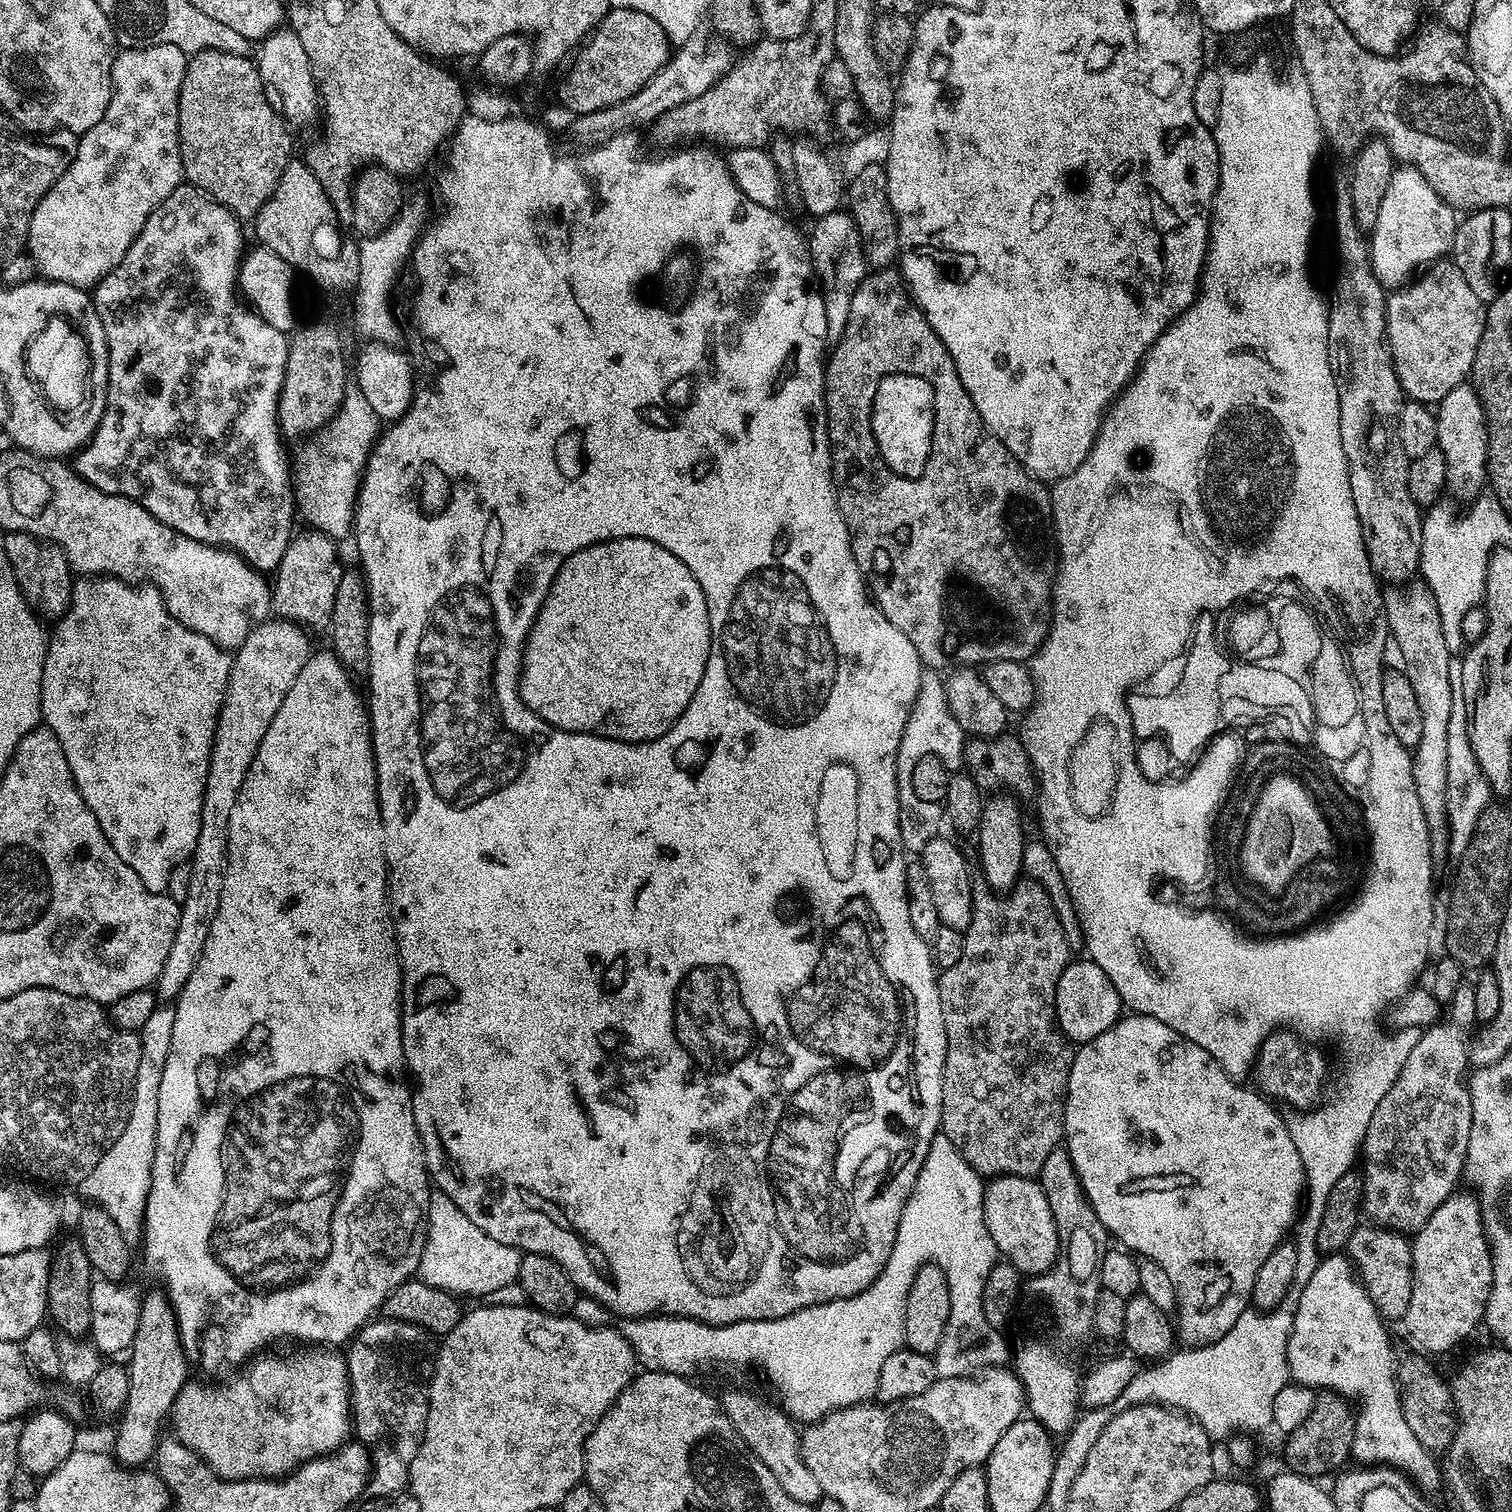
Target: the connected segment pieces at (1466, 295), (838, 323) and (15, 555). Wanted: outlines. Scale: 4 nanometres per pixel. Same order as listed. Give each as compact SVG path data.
M1441 258L1427 265L1415 279L1395 289L1385 299L1384 325L1388 349L1398 374L1398 382L1408 400L1429 406L1439 405L1440 400L1450 394L1450 390L1471 377L1474 354L1478 350L1478 342L1482 342L1487 313L1486 303L1470 290L1469 283L1452 258Z
M837 210L819 217L815 221L812 233L807 233L808 253L812 259L812 270L815 279L820 280L819 295L824 297L824 313L826 314L827 343L835 346L842 338L842 330L846 330L846 318L850 314L850 302L854 302L854 294L864 277L870 271L870 265L864 257L862 238L858 234L858 226L852 213Z
M5 531L3 535L2 547L6 550L6 558L14 570L14 578L26 602L32 611L45 621L59 620L70 606L74 583L74 569L68 563L66 554L56 544L50 544L38 536L31 536L28 532Z

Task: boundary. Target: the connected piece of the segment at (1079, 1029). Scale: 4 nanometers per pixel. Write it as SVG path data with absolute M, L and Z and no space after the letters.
M1090 958L1083 959L1073 959L1066 970L1062 970L1056 991L1056 1024L1060 1033L1076 1046L1098 1038L1098 1034L1110 1030L1122 1016L1120 995L1114 990L1114 982L1106 978L1106 970Z

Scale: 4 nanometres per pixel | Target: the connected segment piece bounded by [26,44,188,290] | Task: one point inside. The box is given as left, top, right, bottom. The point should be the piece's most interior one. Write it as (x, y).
(129, 162)

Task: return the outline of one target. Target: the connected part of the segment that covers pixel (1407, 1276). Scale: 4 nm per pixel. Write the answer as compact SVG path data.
M1364 1222L1350 1234L1346 1255L1364 1284L1364 1292L1370 1294L1370 1302L1385 1321L1403 1321L1406 1306L1410 1306L1412 1293L1412 1240L1403 1231L1377 1227L1375 1223Z

